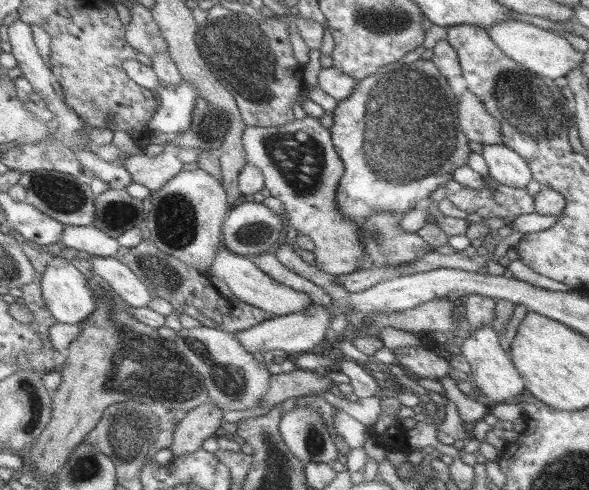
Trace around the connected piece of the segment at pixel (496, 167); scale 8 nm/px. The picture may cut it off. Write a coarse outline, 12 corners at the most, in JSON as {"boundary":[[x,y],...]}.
{"boundary":[[483,145],[495,183],[526,188],[527,161],[505,145]]}

